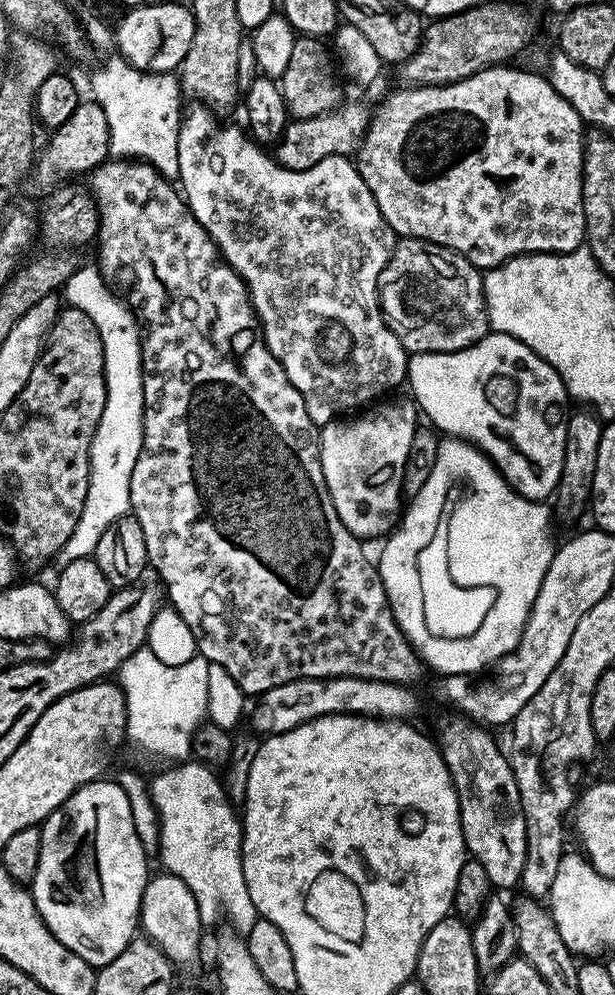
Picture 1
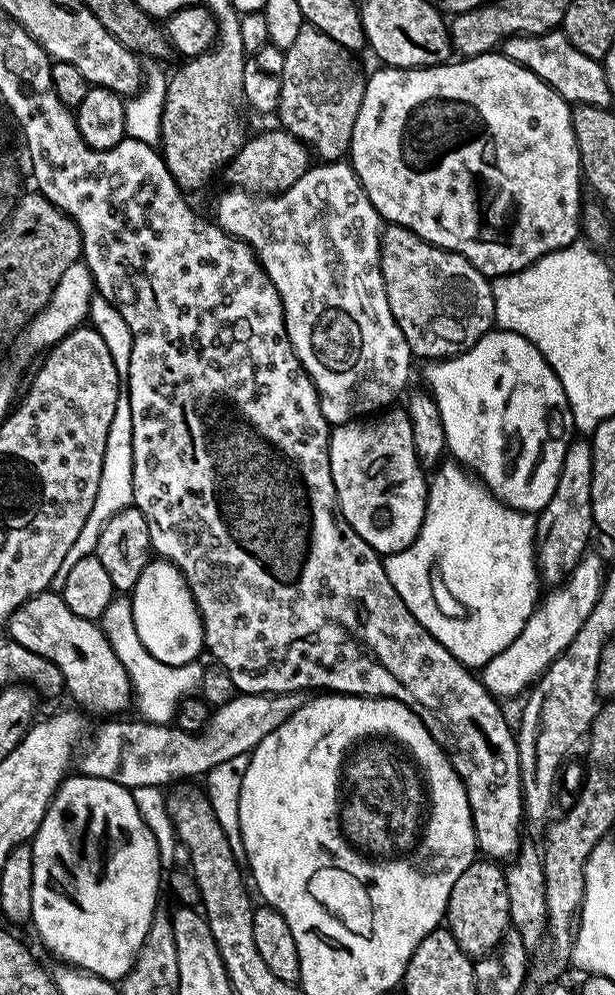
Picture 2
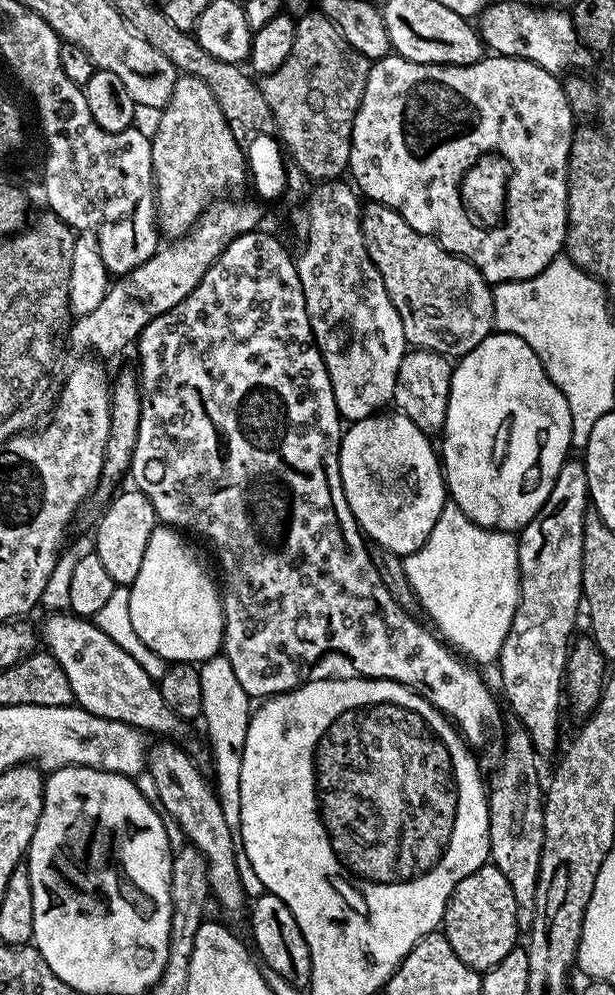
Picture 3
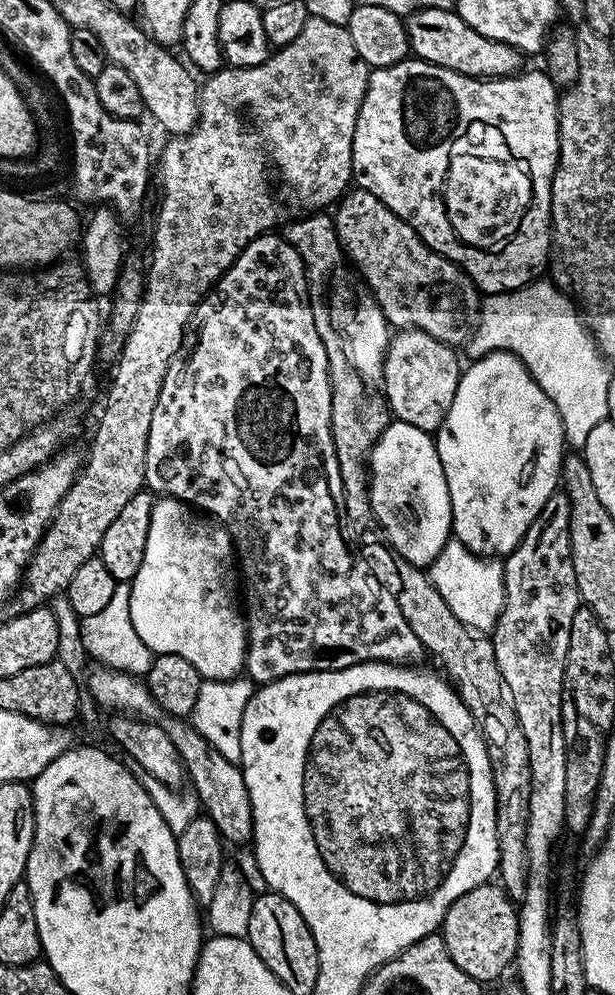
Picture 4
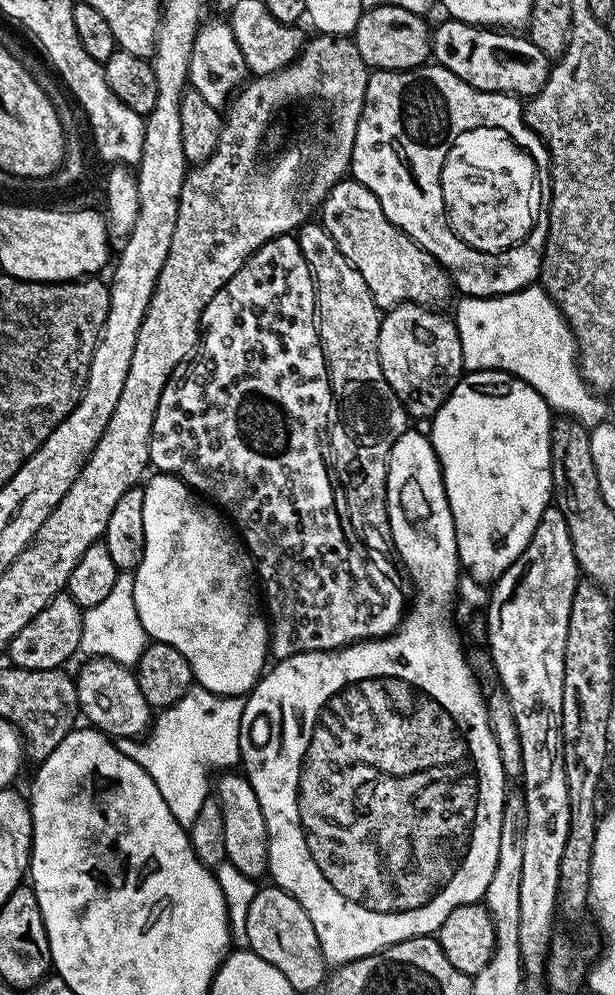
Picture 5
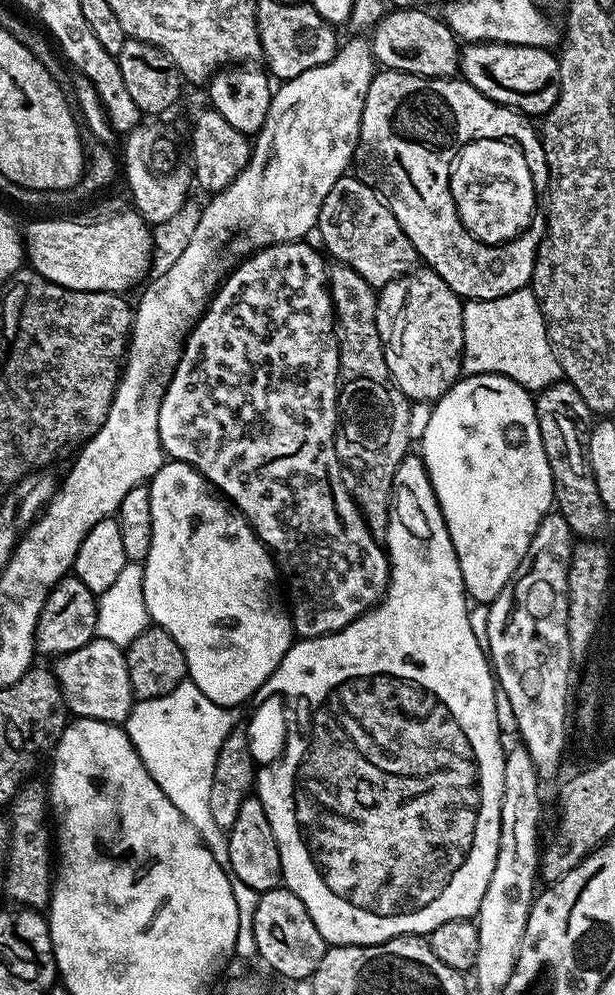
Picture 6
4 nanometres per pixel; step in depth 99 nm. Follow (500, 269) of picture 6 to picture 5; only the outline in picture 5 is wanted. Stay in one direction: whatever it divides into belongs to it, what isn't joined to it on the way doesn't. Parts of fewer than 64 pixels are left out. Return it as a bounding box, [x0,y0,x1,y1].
[350,62,549,298]

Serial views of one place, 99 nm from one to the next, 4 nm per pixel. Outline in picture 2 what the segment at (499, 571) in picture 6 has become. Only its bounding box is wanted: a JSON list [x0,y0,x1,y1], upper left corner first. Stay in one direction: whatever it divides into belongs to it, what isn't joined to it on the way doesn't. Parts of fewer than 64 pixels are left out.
[424,330,574,514]

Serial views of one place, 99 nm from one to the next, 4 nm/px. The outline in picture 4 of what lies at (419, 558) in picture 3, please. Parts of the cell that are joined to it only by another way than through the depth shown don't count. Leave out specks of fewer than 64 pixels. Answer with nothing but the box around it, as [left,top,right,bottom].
[430,538,504,633]

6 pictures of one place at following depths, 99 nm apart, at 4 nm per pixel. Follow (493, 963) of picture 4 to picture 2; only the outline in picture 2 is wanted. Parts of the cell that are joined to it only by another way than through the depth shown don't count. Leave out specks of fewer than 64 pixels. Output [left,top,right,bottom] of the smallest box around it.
[446,858,510,958]

